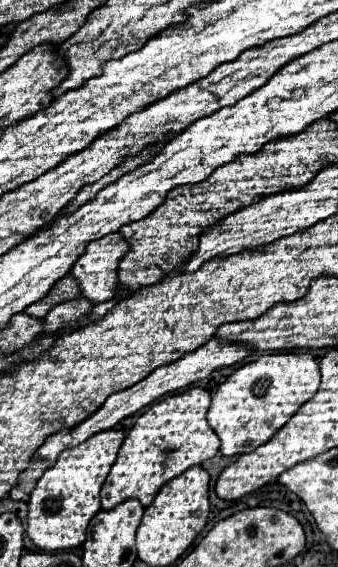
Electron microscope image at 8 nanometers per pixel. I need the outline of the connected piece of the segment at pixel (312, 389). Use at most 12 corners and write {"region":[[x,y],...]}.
{"region":[[268,353],[212,395],[224,455],[252,453],[314,397],[310,353]]}

